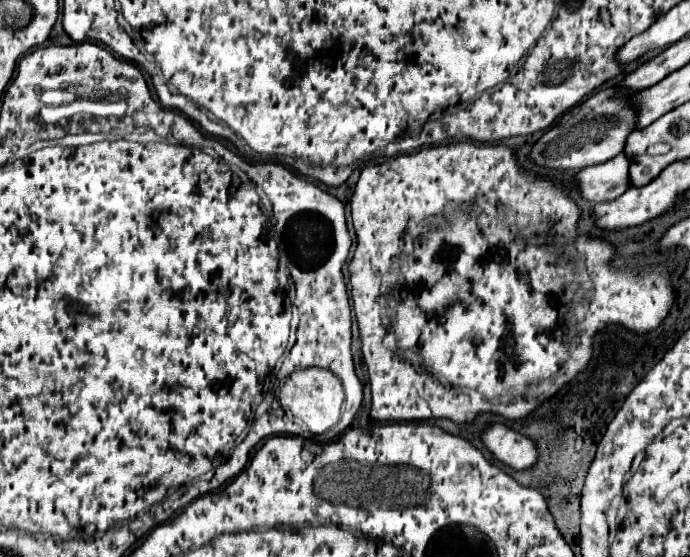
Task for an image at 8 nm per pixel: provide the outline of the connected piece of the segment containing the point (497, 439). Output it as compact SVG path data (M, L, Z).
M504 424L488 426L482 434L482 442L500 462L512 470L528 470L538 462L536 442Z

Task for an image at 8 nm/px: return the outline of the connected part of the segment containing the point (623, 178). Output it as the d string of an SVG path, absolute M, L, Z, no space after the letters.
M618 154L616 158L588 166L578 172L578 182L582 188L582 196L592 202L608 202L622 196L630 184L628 184L628 156Z

